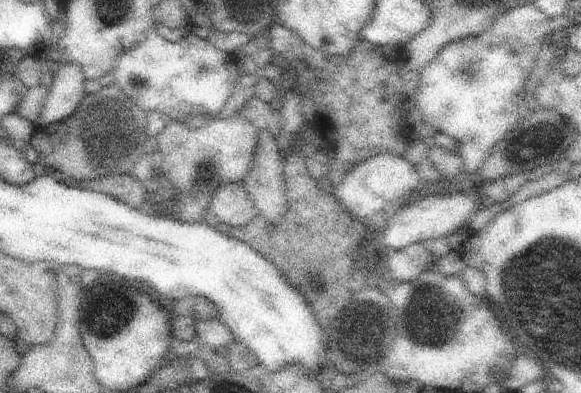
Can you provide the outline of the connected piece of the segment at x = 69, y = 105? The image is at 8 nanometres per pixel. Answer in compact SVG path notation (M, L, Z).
M71 60L61 62L57 72L53 74L53 82L51 82L45 106L41 110L41 116L33 126L43 128L43 126L57 124L61 120L67 120L77 110L79 102L87 96L85 82L87 80L75 62Z

